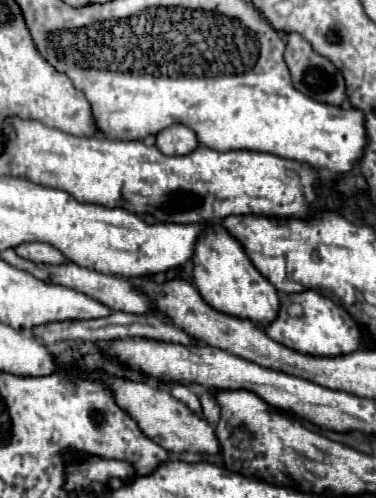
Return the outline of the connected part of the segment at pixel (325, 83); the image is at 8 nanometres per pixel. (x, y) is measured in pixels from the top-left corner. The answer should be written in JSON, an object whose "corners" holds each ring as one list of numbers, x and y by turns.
{"corners":[[287,33,287,49,285,61,291,71,291,79,295,89,301,93,339,105,345,101,345,81,337,77,337,69,323,55,315,53,301,35]]}

